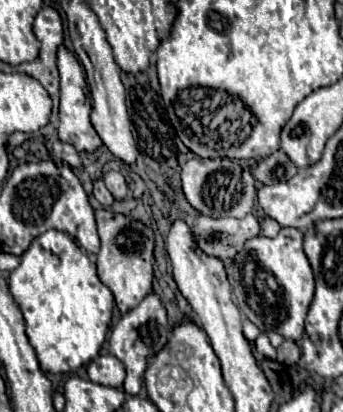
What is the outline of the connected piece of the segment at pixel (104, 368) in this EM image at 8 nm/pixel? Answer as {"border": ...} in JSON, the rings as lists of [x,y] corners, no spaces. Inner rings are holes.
{"border":[[[100,355],[94,361],[88,363],[86,367],[88,377],[92,383],[100,383],[106,387],[116,387],[120,389],[126,377],[124,365],[114,357],[114,355]]]}

